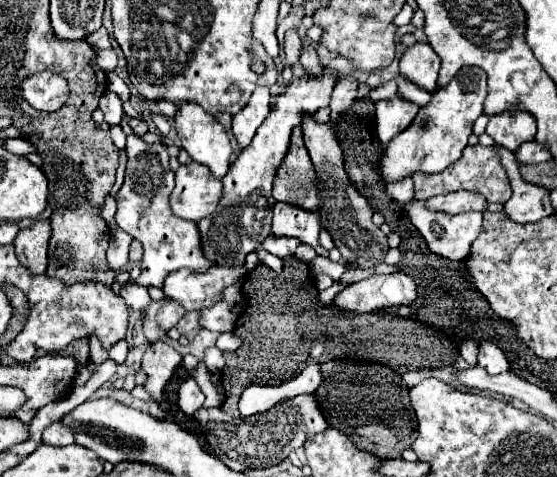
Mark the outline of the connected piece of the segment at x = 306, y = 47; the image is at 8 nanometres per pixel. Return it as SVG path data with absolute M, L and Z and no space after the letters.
M307 41L301 43L301 57L299 57L299 61L301 61L301 65L305 67L307 73L321 73L321 69L323 69L313 45L309 45Z

